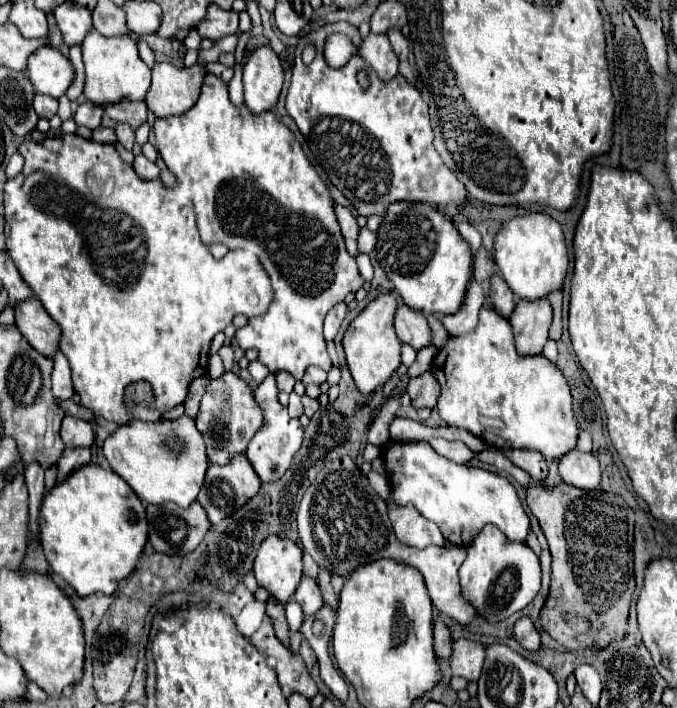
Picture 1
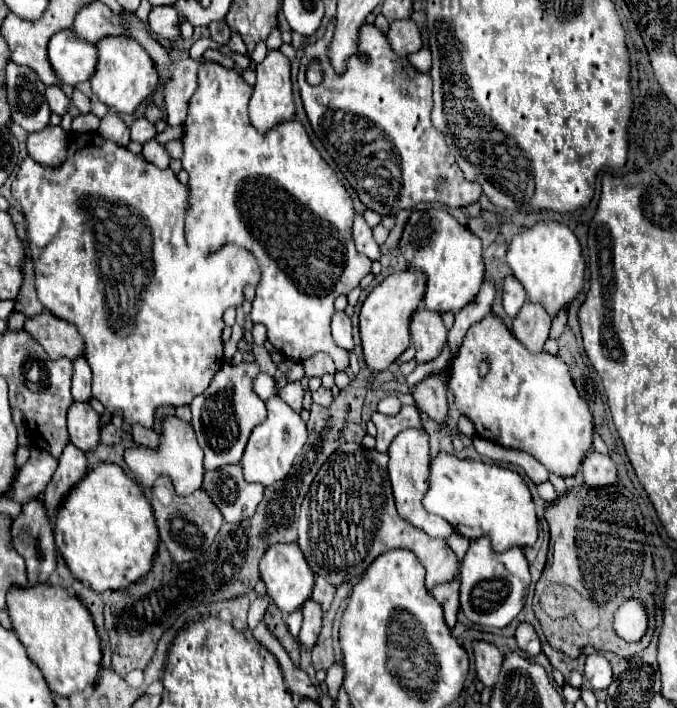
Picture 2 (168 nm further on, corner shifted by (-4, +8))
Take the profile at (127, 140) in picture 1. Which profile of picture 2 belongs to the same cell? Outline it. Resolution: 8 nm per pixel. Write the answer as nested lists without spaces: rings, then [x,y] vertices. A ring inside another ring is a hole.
[[[138,118],[138,120],[132,124],[130,132],[132,132],[132,140],[134,140],[134,142],[140,142],[140,144],[152,140],[154,134],[156,134],[154,126],[152,126],[146,118]]]

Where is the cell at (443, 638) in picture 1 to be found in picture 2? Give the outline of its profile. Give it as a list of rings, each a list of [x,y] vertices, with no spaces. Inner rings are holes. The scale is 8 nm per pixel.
[[[454,580],[450,584],[444,586],[436,586],[430,590],[430,594],[436,598],[436,602],[444,608],[444,618],[446,618],[446,626],[452,630],[456,624],[456,614],[460,610],[460,582]]]

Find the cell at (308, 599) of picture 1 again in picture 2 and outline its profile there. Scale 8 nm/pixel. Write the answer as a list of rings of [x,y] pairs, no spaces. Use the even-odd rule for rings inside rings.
[[[312,598],[312,600],[308,600],[308,604],[304,604],[302,612],[304,612],[304,624],[302,624],[298,640],[306,648],[312,648],[316,644],[316,638],[318,638],[320,626],[322,626],[322,606]]]

